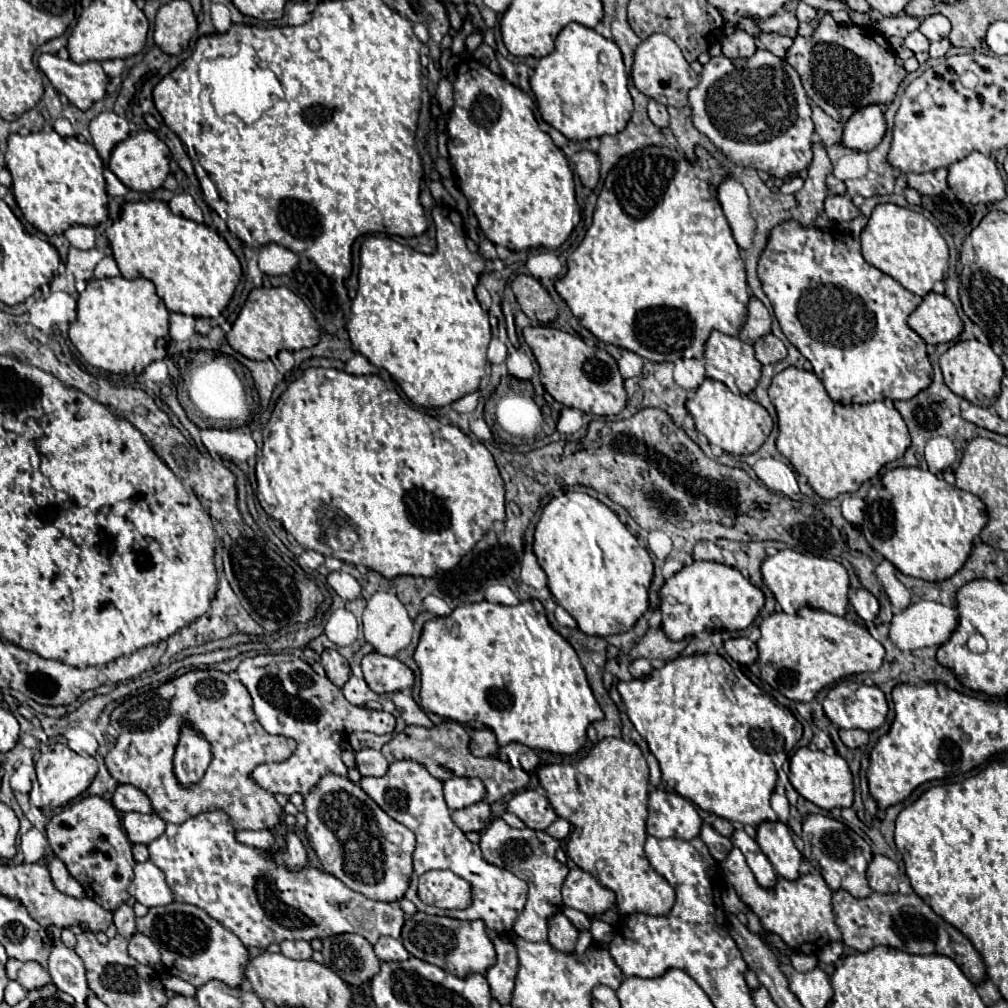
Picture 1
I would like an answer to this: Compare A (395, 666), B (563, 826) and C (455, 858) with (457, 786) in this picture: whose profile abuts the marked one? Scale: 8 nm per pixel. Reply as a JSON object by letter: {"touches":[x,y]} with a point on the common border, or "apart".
{"A":"apart","B":"apart","C":{"touches":[444,798]}}

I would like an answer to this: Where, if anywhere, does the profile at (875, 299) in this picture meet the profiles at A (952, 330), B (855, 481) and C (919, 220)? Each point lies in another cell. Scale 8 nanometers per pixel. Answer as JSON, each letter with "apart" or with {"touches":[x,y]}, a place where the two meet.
{"A":{"touches":[911,328]},"B":{"touches":[842,402]},"C":{"touches":[885,272]}}

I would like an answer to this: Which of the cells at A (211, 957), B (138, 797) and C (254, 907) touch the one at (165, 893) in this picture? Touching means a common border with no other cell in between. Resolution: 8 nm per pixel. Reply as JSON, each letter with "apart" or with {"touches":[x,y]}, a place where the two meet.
{"A":{"touches":[161,905]},"B":"apart","C":{"touches":[163,876]}}

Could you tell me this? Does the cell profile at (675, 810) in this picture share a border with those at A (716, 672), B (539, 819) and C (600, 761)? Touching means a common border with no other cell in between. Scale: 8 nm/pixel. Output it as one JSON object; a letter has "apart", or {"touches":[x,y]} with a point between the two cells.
{"A":{"touches":[687,799]},"B":"apart","C":{"touches":[648,811]}}

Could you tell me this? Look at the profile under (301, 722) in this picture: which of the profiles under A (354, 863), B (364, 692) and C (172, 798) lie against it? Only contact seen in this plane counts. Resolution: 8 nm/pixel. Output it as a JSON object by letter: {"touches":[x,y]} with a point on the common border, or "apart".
{"A":{"touches":[323,776]},"B":{"touches":[386,711]},"C":{"touches":[267,732]}}

